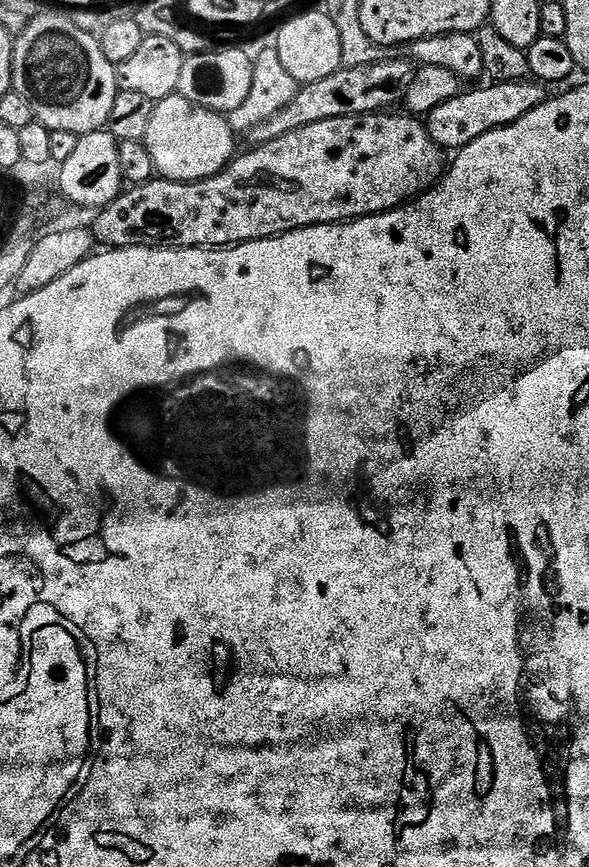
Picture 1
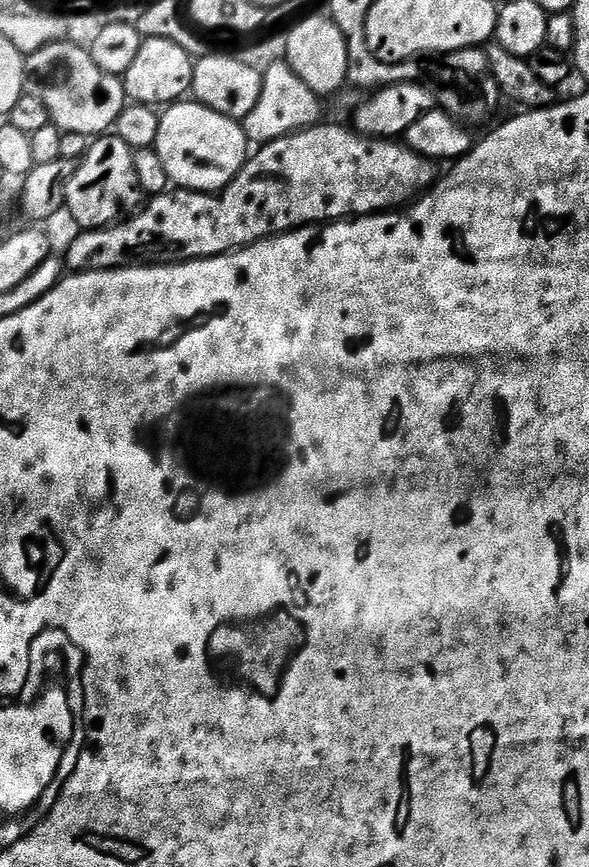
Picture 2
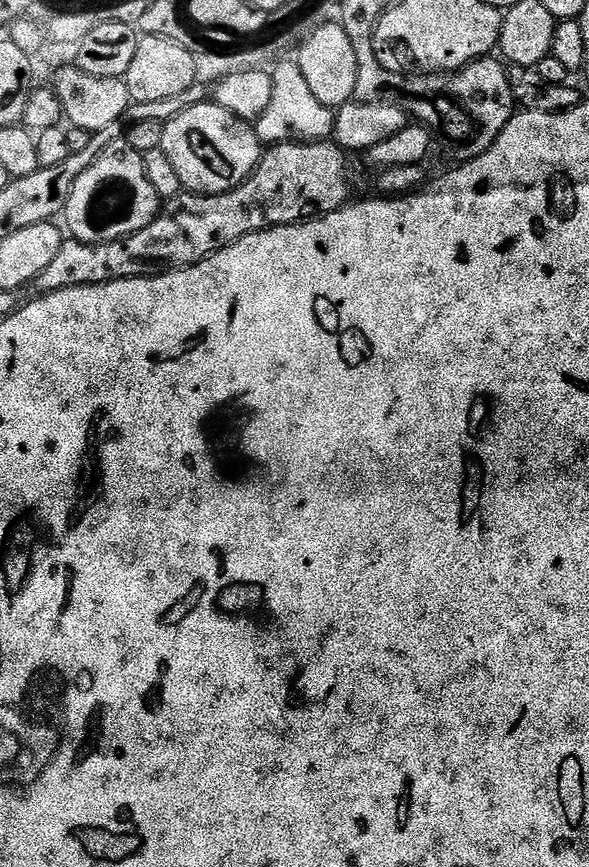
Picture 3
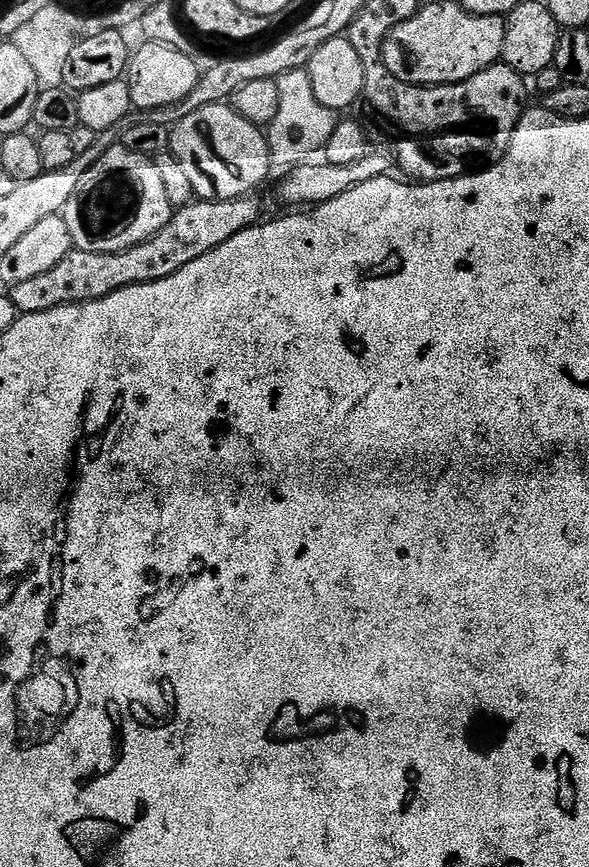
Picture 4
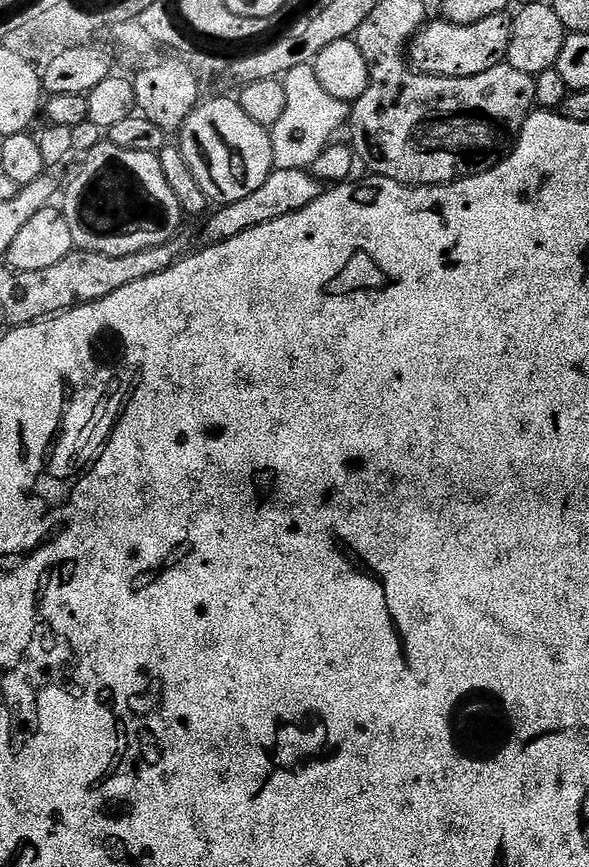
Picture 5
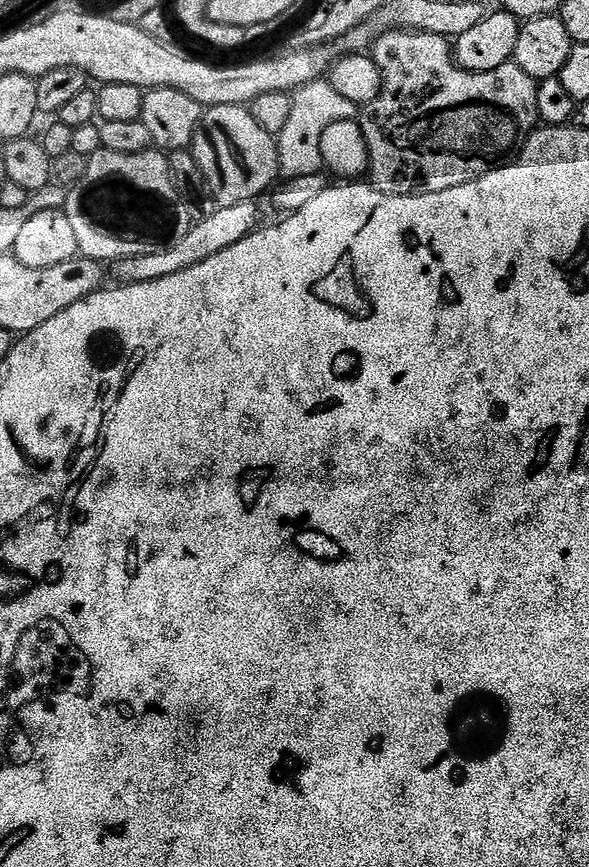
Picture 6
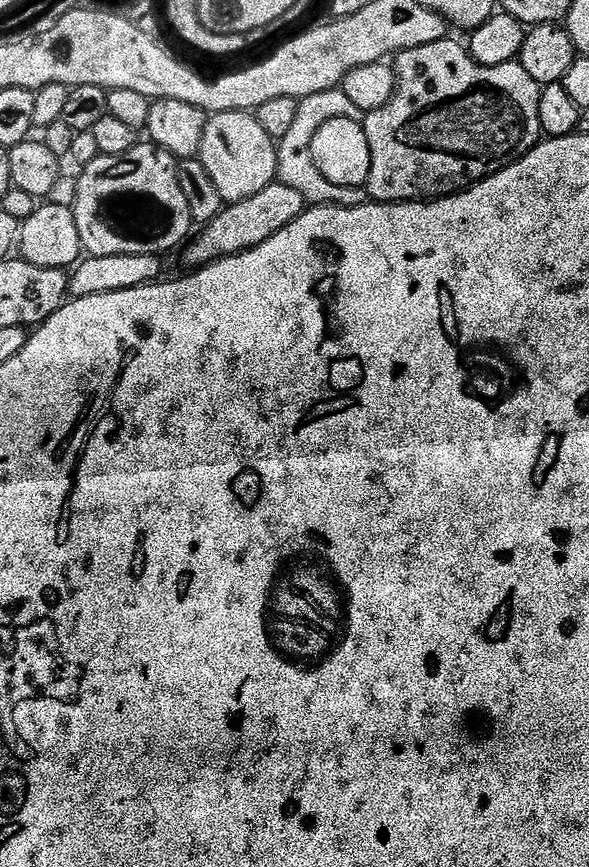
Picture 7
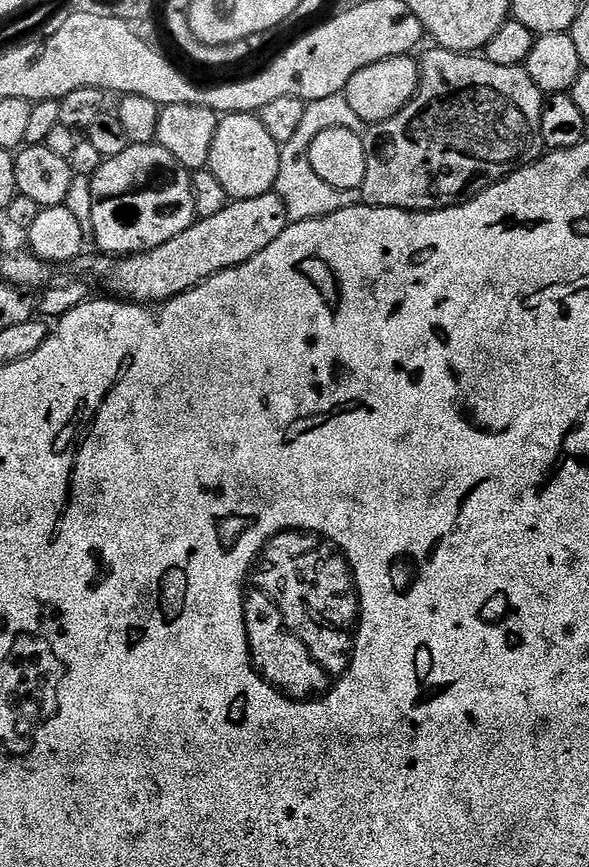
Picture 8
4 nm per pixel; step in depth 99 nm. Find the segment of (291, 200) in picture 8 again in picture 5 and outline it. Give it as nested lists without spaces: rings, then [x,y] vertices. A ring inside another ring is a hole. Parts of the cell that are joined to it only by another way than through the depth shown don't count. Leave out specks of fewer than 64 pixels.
[[[312,64],[294,66],[282,77],[286,86],[286,111],[270,130],[272,137],[272,163],[282,170],[311,169],[316,159],[333,143],[336,131],[349,123],[350,104],[347,100],[333,98],[318,82]]]

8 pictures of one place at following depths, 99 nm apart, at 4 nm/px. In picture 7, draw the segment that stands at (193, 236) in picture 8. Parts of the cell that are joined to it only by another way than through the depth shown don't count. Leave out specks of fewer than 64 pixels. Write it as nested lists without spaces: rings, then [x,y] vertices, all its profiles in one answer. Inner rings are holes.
[[[273,182],[270,186],[266,186],[266,190],[254,194],[254,198],[246,198],[236,204],[227,205],[209,224],[203,225],[195,233],[196,241],[194,236],[191,243],[183,249],[184,260],[189,264],[187,267],[192,270],[203,268],[204,265],[213,264],[223,256],[236,256],[239,252],[250,250],[266,242],[266,238],[274,238],[278,230],[290,226],[290,222],[294,222],[305,210],[306,201],[302,198],[302,194],[298,194],[298,190]]]

